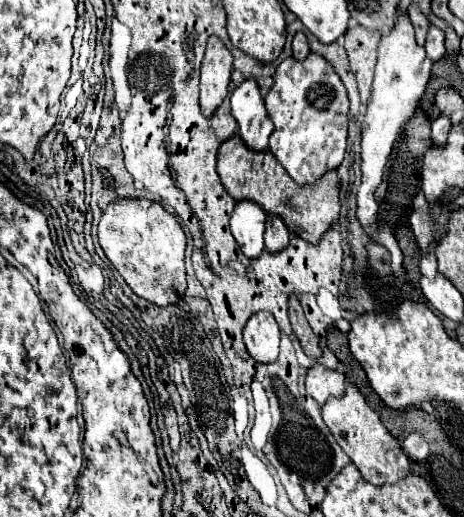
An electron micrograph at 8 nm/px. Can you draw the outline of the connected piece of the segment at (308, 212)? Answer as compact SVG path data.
M234 136L218 150L218 176L234 200L252 200L266 214L282 216L288 230L310 244L318 242L330 230L330 226L338 222L340 178L336 172L324 174L318 184L298 186L270 152L254 152L242 142L240 136Z

